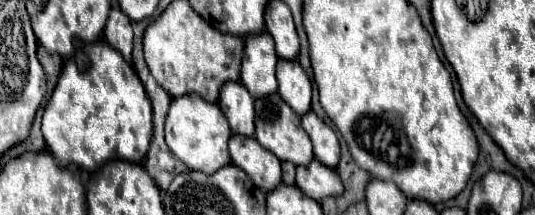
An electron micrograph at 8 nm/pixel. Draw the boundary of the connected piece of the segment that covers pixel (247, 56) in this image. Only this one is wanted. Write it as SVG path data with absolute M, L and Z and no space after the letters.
M268 32L250 34L244 38L244 58L242 58L242 78L240 82L250 90L254 98L278 92L276 82L276 62L278 54L274 50L274 40Z

